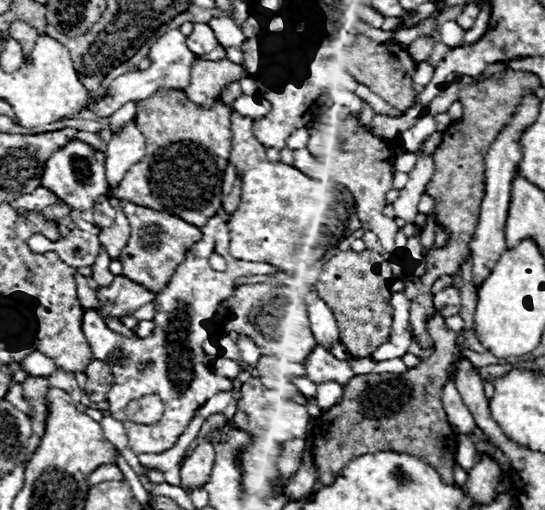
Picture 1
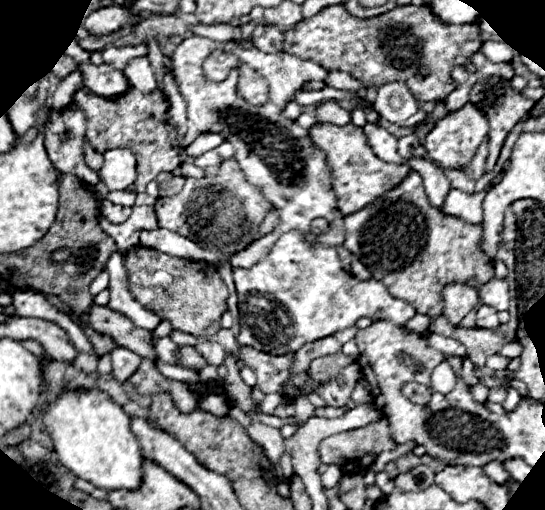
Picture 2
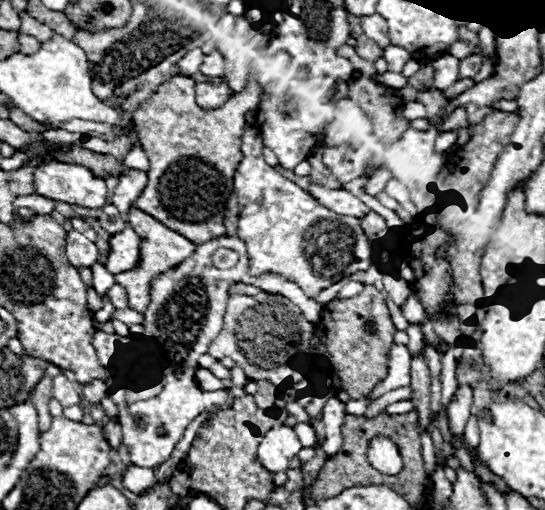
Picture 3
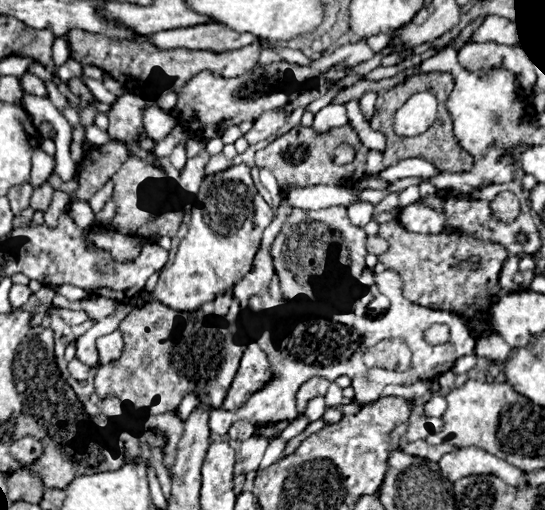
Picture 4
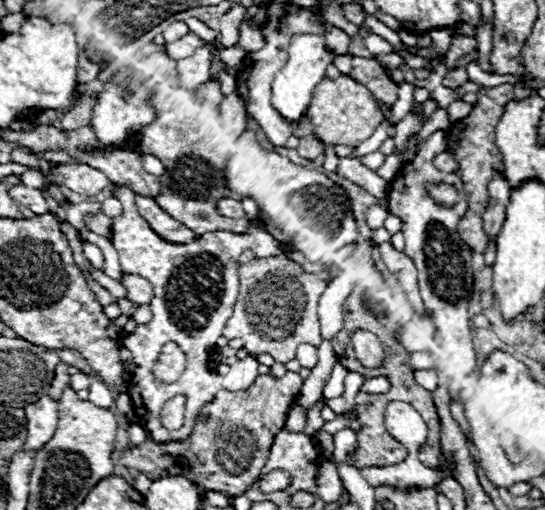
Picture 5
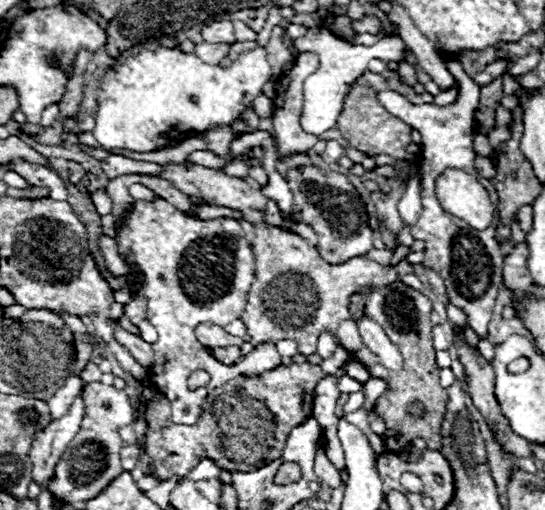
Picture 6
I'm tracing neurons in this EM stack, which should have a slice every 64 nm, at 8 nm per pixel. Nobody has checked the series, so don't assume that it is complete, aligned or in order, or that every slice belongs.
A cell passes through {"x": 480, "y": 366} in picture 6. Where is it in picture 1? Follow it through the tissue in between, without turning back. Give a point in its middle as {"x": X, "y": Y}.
{"x": 484, "y": 478}

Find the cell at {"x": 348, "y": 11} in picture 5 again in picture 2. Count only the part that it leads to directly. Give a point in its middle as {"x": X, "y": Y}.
{"x": 408, "y": 461}

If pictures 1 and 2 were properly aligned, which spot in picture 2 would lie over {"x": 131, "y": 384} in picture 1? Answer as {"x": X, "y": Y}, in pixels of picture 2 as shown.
{"x": 247, "y": 65}

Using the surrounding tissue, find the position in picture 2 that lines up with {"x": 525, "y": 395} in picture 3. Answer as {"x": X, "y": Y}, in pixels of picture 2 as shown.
{"x": 40, "y": 424}

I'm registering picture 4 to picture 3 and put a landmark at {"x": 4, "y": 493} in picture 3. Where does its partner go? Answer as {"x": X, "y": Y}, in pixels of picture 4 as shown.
{"x": 533, "y": 477}

